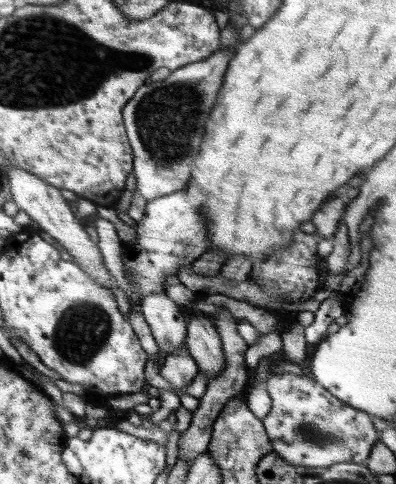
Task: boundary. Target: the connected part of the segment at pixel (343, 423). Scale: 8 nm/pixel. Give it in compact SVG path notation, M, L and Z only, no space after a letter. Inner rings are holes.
M274 369L266 380L268 395L271 397L271 410L261 421L270 437L271 448L276 455L292 465L308 467L332 467L336 463L364 464L379 442L378 434L370 420L371 414L362 412L354 406L344 403L335 394L328 392L311 377L282 373Z

